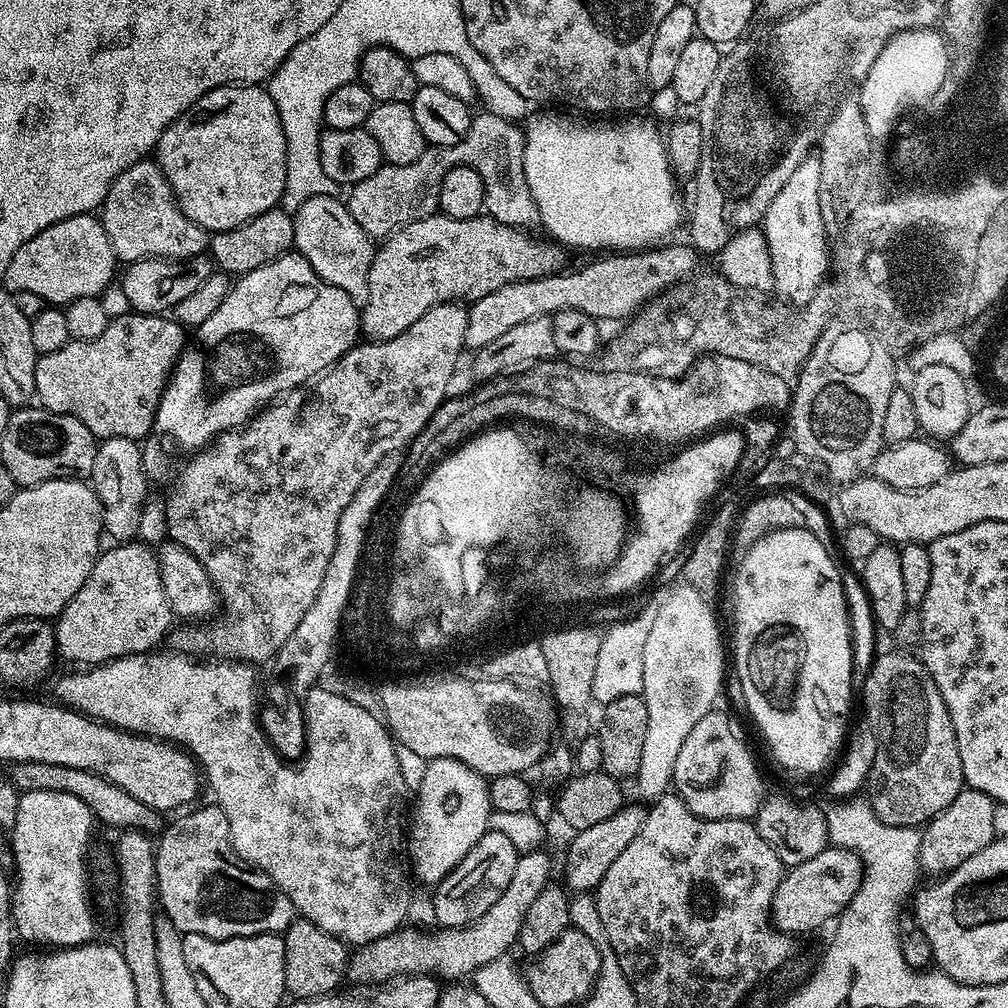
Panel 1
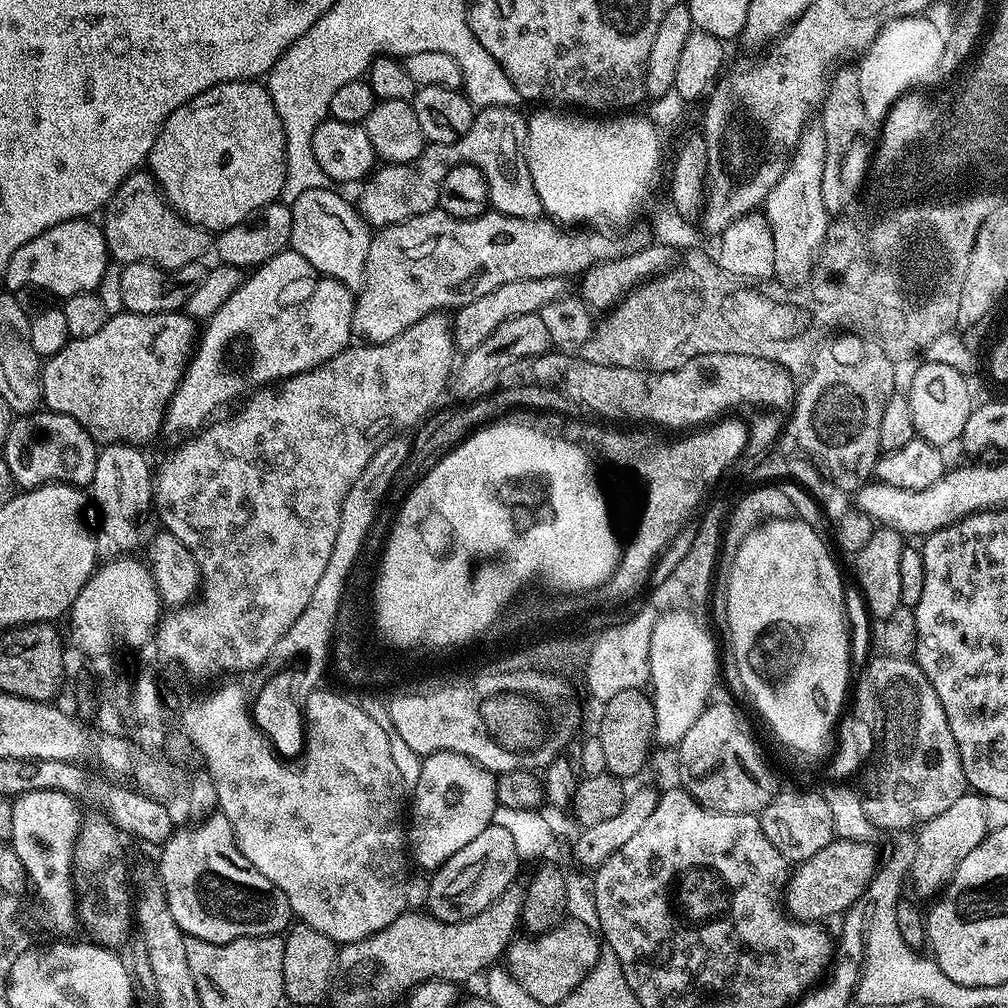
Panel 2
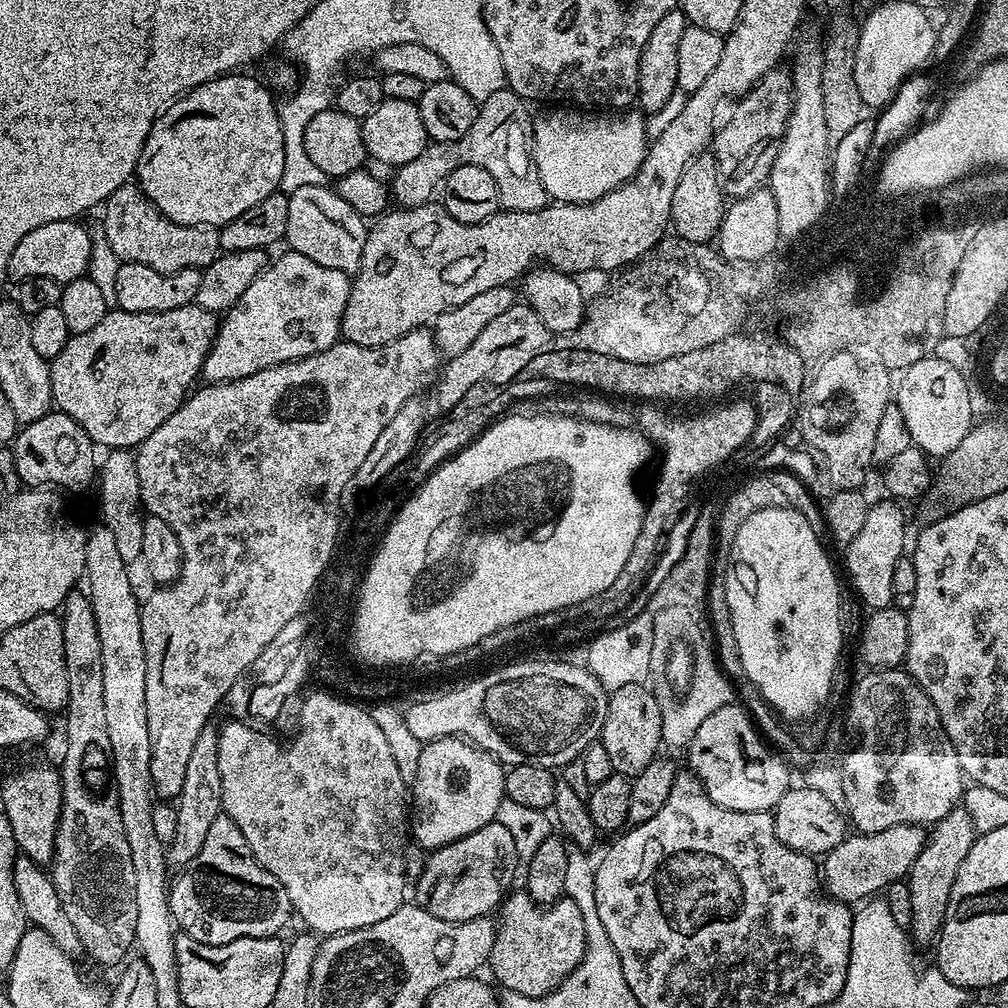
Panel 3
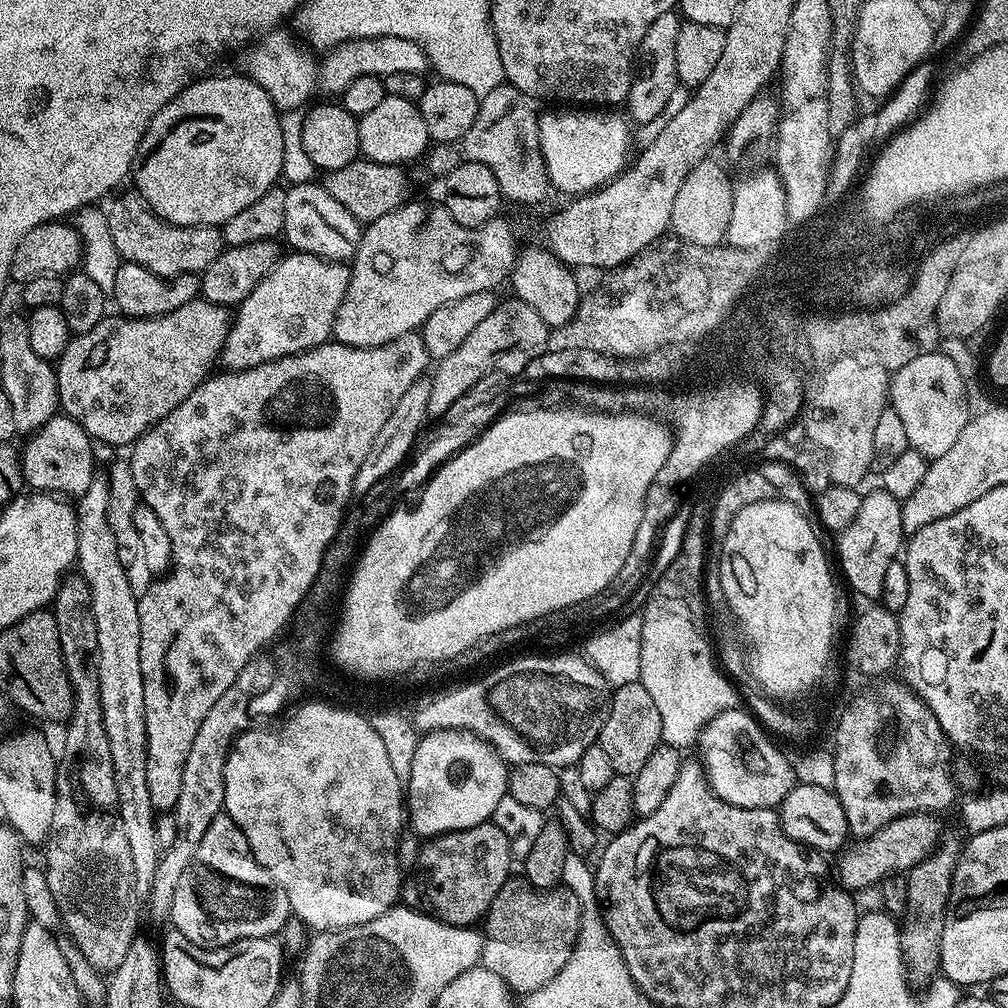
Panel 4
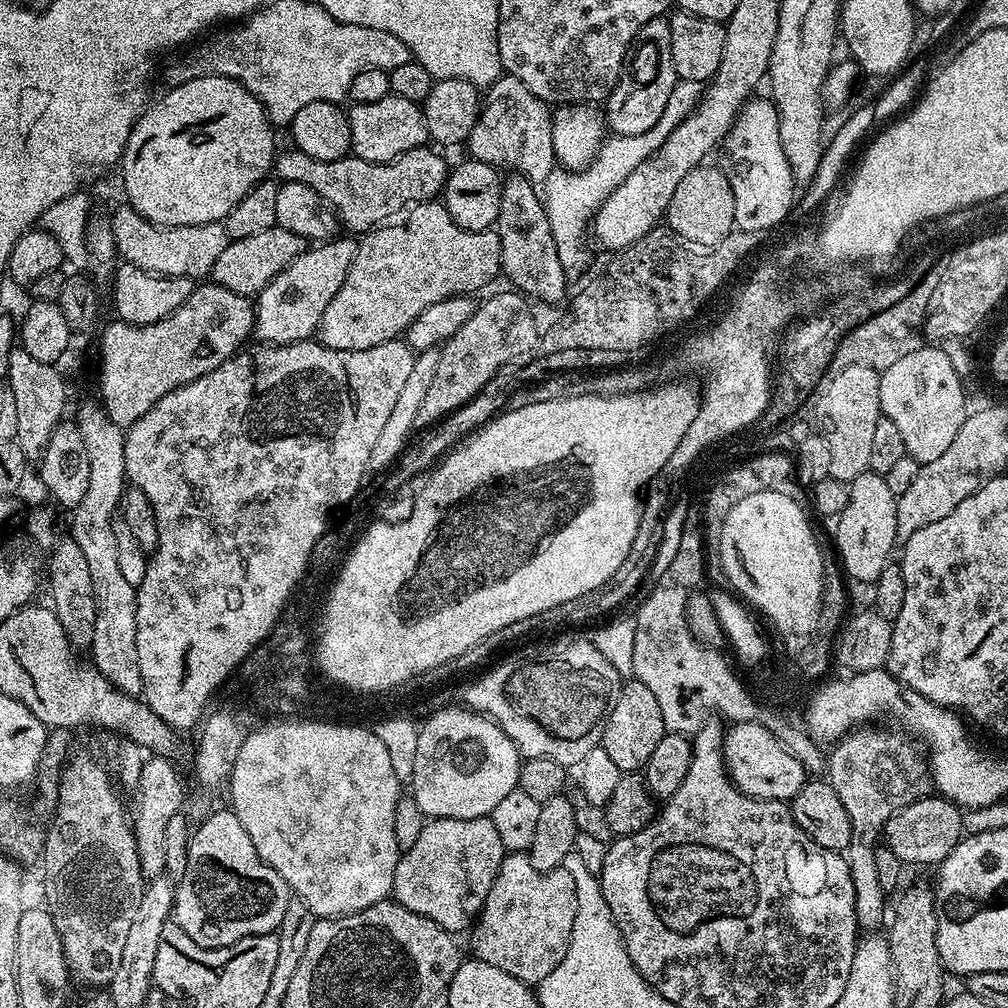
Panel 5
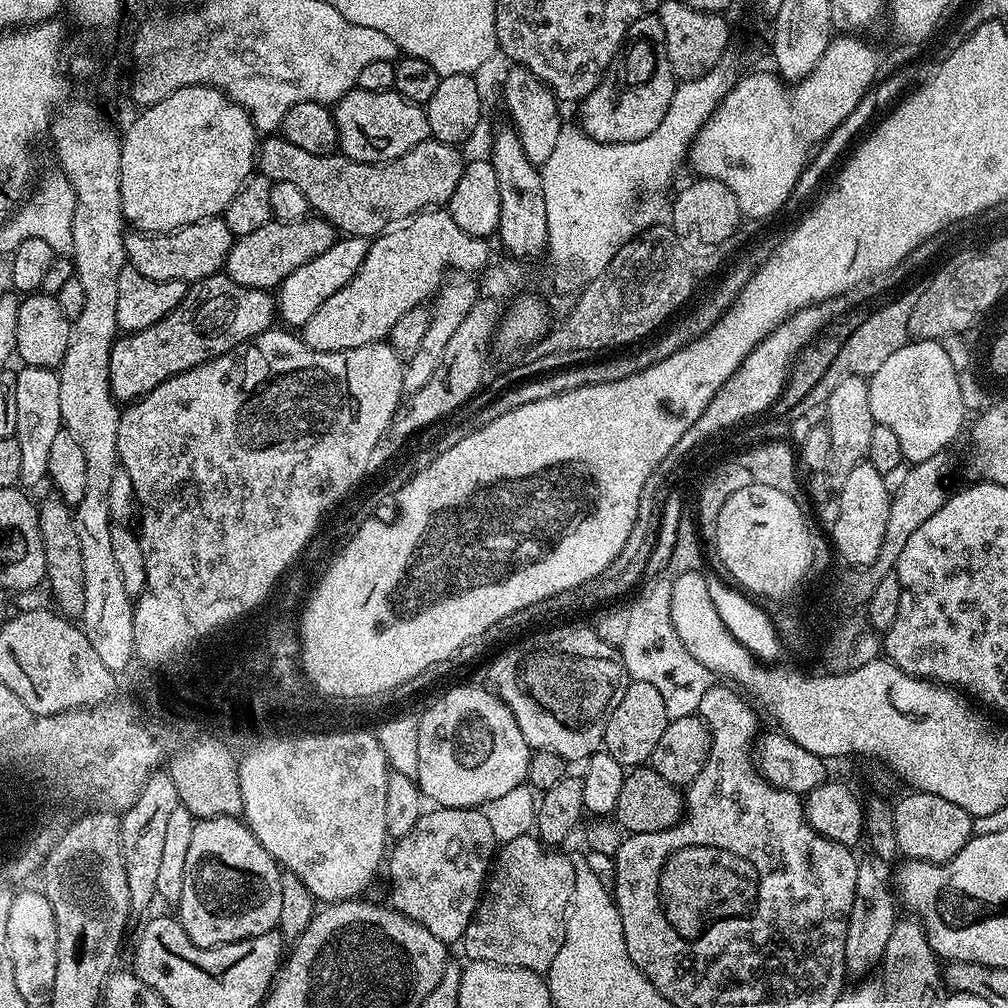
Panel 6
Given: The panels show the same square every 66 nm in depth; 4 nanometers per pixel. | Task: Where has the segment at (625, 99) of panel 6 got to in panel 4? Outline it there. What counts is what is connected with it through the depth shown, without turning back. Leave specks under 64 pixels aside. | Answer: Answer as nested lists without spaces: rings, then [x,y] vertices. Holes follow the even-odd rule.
[[[675,11],[662,14],[662,18],[657,18],[646,30],[642,42],[636,48],[634,57],[634,75],[632,85],[628,91],[626,101],[627,115],[631,117],[637,125],[644,125],[652,118],[657,118],[666,107],[666,102],[673,94],[678,81],[676,78],[676,63],[674,62],[674,46],[678,42],[678,30],[682,20]]]

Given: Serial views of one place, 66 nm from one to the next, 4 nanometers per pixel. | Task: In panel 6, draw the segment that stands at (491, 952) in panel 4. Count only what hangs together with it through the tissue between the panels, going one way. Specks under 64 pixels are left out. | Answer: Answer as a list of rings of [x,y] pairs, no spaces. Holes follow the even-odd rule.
[[[532,834],[523,836],[522,838],[503,841],[499,845],[498,851],[492,861],[486,887],[480,897],[480,904],[476,907],[476,914],[473,916],[470,926],[466,926],[466,934],[462,941],[462,947],[464,947],[465,954],[468,955],[467,959],[469,961],[494,962],[502,966],[510,966],[511,968],[525,968],[531,972],[541,974],[547,973],[548,967],[554,962],[554,958],[558,958],[558,950],[562,950],[562,946],[564,945],[564,922],[568,914],[568,905],[572,903],[572,895],[574,894],[574,866],[572,862],[573,857],[571,855],[563,856],[560,850],[549,850]]]

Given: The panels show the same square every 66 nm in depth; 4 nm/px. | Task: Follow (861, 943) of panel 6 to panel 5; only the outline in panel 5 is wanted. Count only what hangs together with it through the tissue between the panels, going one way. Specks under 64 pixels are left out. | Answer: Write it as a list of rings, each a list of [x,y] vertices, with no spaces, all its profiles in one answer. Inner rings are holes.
[[[876,726],[853,728],[848,735],[835,741],[833,748],[836,749],[830,752],[826,760],[826,779],[832,785],[834,794],[842,798],[846,814],[850,814],[850,842],[846,859],[856,891],[856,923],[861,929],[868,928],[864,930],[879,929],[876,927],[886,920],[886,894],[882,890],[882,882],[878,882],[876,865],[876,849],[881,843],[884,827],[895,812],[910,802],[921,800],[934,788],[932,774],[921,749],[919,752],[903,731],[887,732],[884,728],[872,727]]]

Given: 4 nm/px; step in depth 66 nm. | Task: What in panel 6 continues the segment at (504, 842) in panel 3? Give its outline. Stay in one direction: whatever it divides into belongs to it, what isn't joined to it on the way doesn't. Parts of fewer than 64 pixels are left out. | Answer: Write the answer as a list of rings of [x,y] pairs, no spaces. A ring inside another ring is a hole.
[[[433,807],[425,811],[404,837],[391,845],[386,872],[392,879],[391,907],[426,926],[434,938],[449,946],[463,941],[486,887],[498,841],[480,808]]]

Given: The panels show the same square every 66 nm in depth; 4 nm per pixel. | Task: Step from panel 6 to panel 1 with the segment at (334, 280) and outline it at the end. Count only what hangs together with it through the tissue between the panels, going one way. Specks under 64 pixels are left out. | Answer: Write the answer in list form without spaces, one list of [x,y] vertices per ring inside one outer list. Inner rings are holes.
[[[293,250],[279,256],[276,260],[271,260],[266,266],[258,266],[258,270],[243,273],[233,283],[232,288],[222,302],[222,306],[218,306],[218,310],[214,310],[214,314],[210,314],[210,318],[206,318],[206,322],[199,324],[197,332],[200,333],[197,334],[196,341],[193,344],[191,341],[181,352],[180,359],[176,361],[176,367],[173,368],[171,376],[168,378],[164,393],[160,395],[160,405],[152,423],[152,431],[148,433],[142,444],[144,474],[152,482],[162,479],[167,474],[168,467],[172,464],[172,455],[176,451],[184,452],[183,454],[195,453],[209,442],[215,440],[220,433],[235,430],[247,424],[261,408],[265,407],[269,402],[275,401],[281,394],[287,394],[293,388],[307,385],[321,372],[327,372],[337,360],[342,359],[351,348],[356,347],[362,329],[360,327],[360,312],[358,311],[357,301],[352,300],[350,294],[346,294],[346,290],[338,290],[338,286],[330,286],[330,282],[318,278],[314,266],[310,266],[310,262],[306,262],[306,258],[302,258],[299,252]]]

